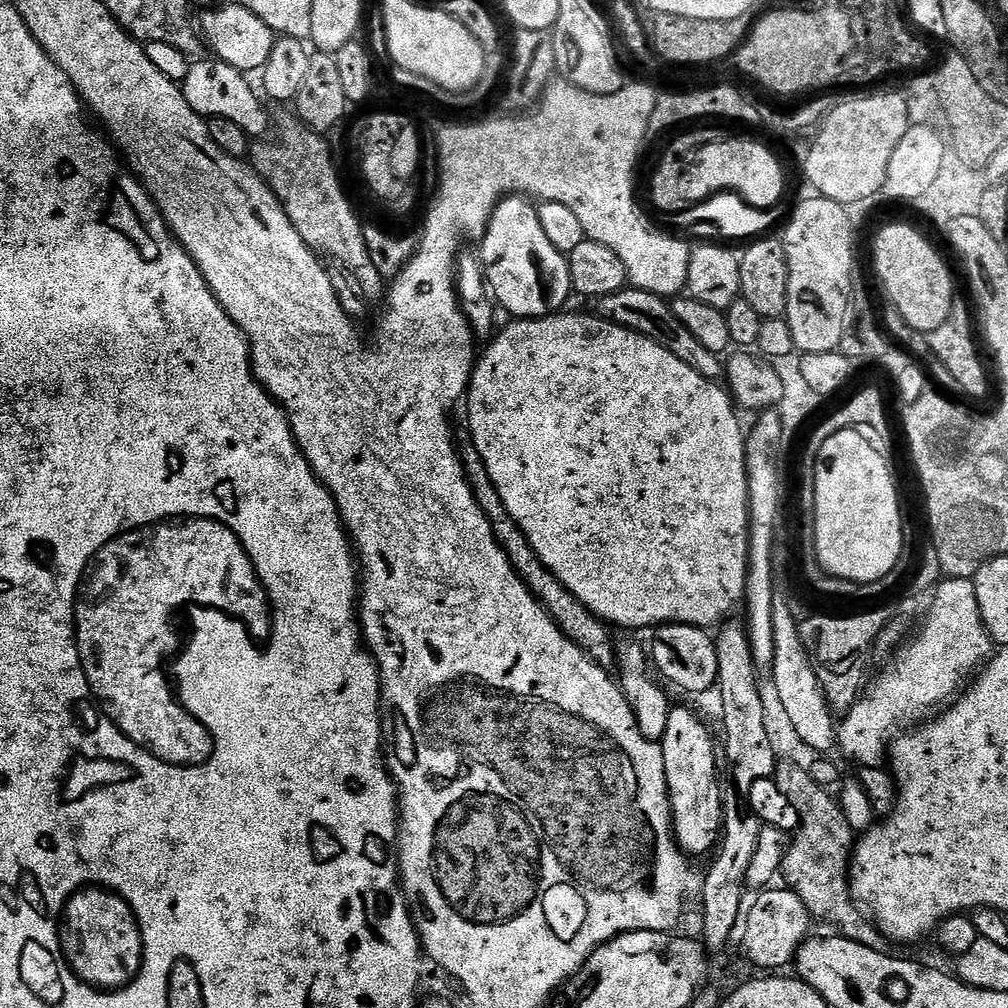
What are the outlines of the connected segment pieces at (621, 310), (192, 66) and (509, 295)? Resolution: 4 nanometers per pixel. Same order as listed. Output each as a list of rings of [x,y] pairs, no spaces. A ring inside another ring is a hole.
[[[626,286],[622,291],[599,297],[595,304],[594,312],[599,318],[622,325],[626,329],[633,329],[636,333],[658,342],[664,350],[681,359],[686,366],[698,371],[698,374],[702,374],[707,380],[717,381],[723,377],[724,364],[721,357],[707,350],[706,346],[702,346],[690,330],[678,322],[671,305],[663,297],[650,294],[649,291],[642,291],[640,288]]]
[[[215,58],[204,59],[197,59],[188,65],[188,73],[182,81],[186,102],[190,102],[190,106],[199,116],[234,122],[234,126],[241,128],[249,138],[267,137],[264,136],[268,132],[268,112],[264,109],[265,101],[261,99],[258,92],[256,97],[255,90],[248,85],[249,77],[226,62]]]
[[[509,194],[497,204],[496,209],[487,217],[484,238],[479,241],[478,259],[484,270],[484,278],[501,309],[505,308],[512,318],[539,318],[559,313],[573,295],[572,279],[568,269],[568,257],[565,253],[554,250],[554,245],[546,238],[542,222],[538,222],[536,204],[520,194]]]

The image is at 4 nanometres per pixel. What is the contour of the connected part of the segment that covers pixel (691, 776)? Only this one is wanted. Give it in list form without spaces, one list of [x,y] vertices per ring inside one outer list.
[[[673,707],[660,741],[672,810],[673,835],[689,855],[704,854],[717,845],[723,825],[721,783],[714,744],[705,724],[686,708]]]

